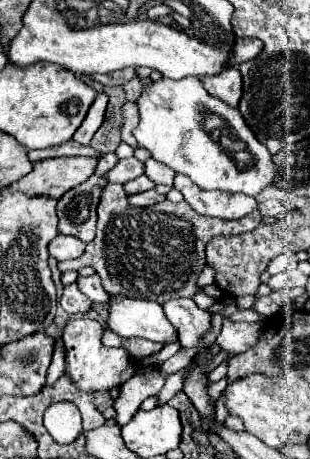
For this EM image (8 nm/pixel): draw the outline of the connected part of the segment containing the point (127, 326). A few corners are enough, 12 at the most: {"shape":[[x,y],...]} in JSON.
{"shape":[[111,296],[109,328],[163,346],[179,340],[163,306]]}

